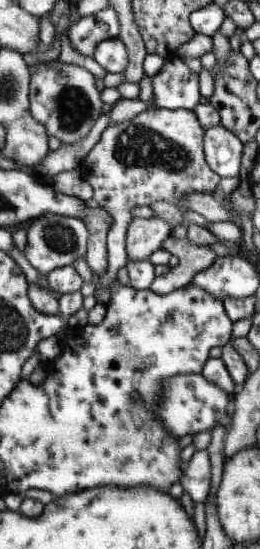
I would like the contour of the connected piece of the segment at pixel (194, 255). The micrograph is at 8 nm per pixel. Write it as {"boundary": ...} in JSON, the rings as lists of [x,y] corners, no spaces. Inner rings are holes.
{"boundary":[[[169,236],[160,242],[160,250],[166,249],[178,258],[177,265],[165,274],[152,278],[148,289],[158,295],[175,291],[190,283],[190,280],[202,270],[209,268],[217,255],[206,245],[190,244],[189,241],[173,239]]]}

